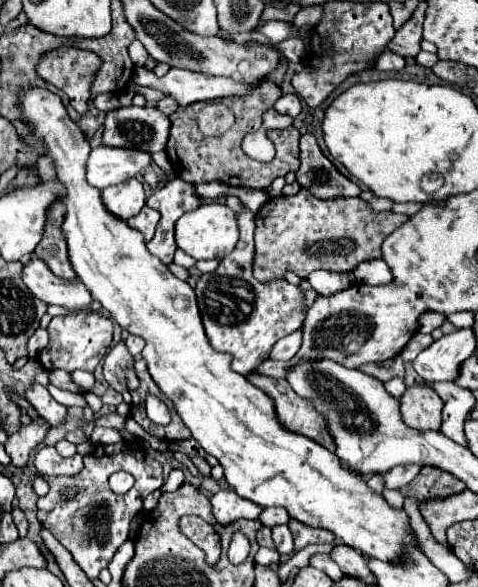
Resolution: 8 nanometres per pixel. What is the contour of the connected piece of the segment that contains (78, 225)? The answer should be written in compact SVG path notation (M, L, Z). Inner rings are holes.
M30 88L20 94L20 108L30 122L28 128L38 140L48 146L48 156L56 162L58 178L68 190L68 210L62 232L68 240L68 256L74 272L88 288L92 298L102 302L102 306L110 312L112 320L116 320L122 330L144 338L146 346L142 350L142 356L148 362L152 378L156 380L160 390L174 402L180 418L190 428L192 438L200 442L204 452L212 454L222 464L226 482L238 492L238 496L252 500L262 508L282 506L288 510L290 518L312 528L324 528L334 532L334 536L342 544L356 548L362 556L382 562L408 562L410 548L420 548L408 514L404 510L392 508L380 494L372 492L362 480L362 476L348 470L348 466L342 464L334 452L328 452L312 438L290 432L280 424L270 396L230 368L230 354L212 350L204 334L200 312L196 306L196 294L190 284L178 280L168 270L168 266L164 266L160 260L156 260L156 256L148 252L144 236L138 230L132 230L128 224L124 224L104 208L100 190L92 188L86 182L86 160L90 156L90 144L84 138L82 130L66 114L62 100L44 88Z

